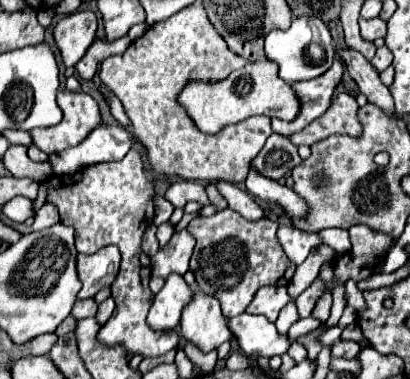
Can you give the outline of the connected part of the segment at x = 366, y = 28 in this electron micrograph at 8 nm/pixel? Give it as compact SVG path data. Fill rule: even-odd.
M360 18L360 32L366 40L378 40L386 36L386 22L380 18L372 18L372 20L364 20Z

